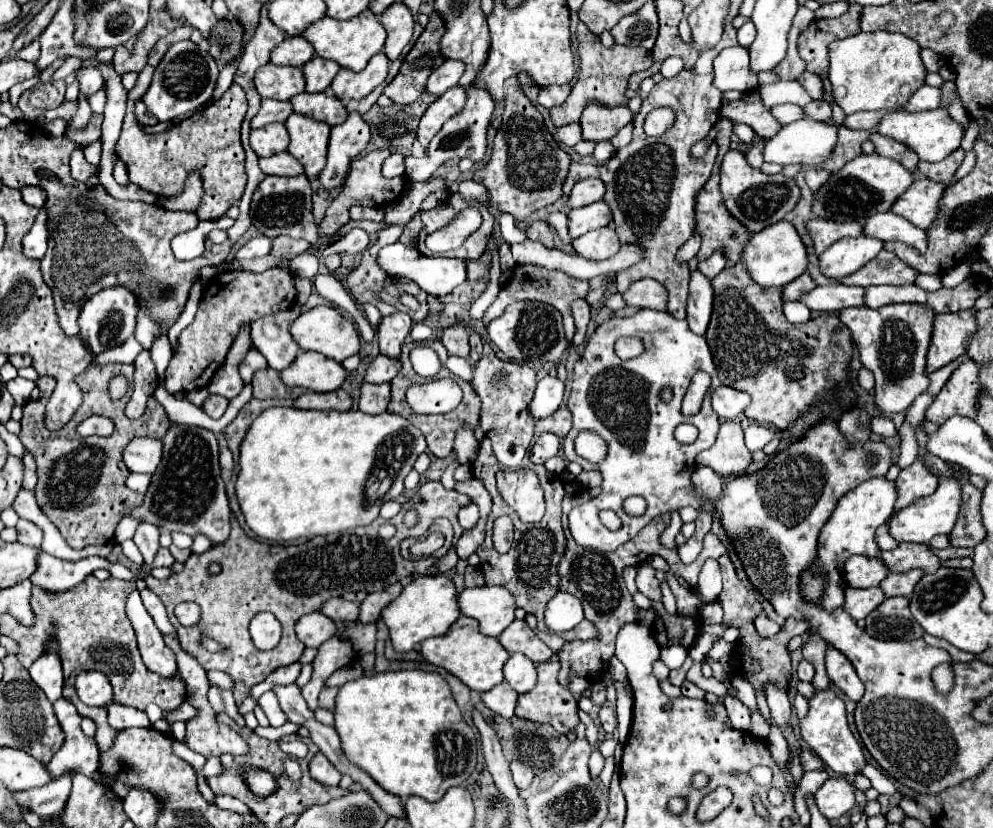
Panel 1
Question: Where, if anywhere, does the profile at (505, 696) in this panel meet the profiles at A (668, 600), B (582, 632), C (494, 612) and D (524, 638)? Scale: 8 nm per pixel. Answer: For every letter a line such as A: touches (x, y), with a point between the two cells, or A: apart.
A: apart
B: apart
C: apart
D: apart

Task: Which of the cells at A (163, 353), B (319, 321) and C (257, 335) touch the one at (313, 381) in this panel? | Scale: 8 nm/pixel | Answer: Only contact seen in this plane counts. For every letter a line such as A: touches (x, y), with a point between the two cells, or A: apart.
A: apart
B: touches (321, 354)
C: touches (291, 363)

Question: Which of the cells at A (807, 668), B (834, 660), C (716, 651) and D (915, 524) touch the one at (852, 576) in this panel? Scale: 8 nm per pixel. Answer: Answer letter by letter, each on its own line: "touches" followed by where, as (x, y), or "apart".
A: apart
B: apart
C: apart
D: apart

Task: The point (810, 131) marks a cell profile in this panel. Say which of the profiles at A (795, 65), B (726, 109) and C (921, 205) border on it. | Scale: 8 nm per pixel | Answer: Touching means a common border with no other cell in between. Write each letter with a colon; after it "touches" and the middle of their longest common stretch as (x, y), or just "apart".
A: apart
B: touches (774, 134)
C: apart

